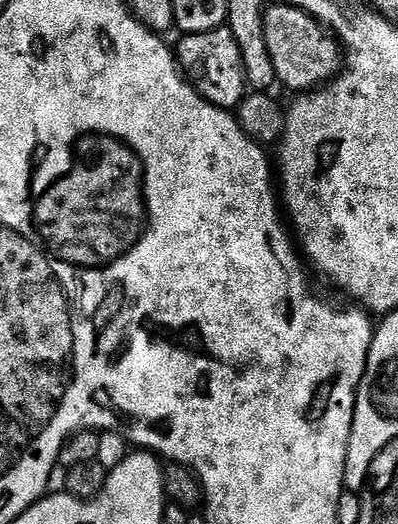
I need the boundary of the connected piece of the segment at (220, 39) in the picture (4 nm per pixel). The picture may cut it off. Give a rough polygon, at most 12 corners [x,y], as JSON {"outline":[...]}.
{"outline":[[226,28],[178,39],[177,61],[206,102],[231,112],[249,93]]}

